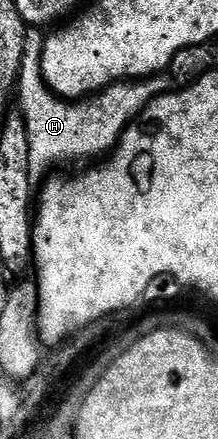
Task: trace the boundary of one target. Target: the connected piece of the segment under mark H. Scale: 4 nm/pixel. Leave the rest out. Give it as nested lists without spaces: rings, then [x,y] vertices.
[[[27,31],[22,72],[18,75],[16,85],[16,100],[17,103],[18,100],[22,103],[20,111],[28,132],[30,175],[34,178],[42,175],[45,177],[49,168],[54,168],[65,160],[94,162],[113,152],[118,147],[118,140],[126,133],[126,128],[141,117],[146,105],[172,88],[171,81],[159,74],[144,80],[112,84],[81,102],[63,100],[47,88],[46,81],[42,78],[44,36],[38,32],[41,31]]]

